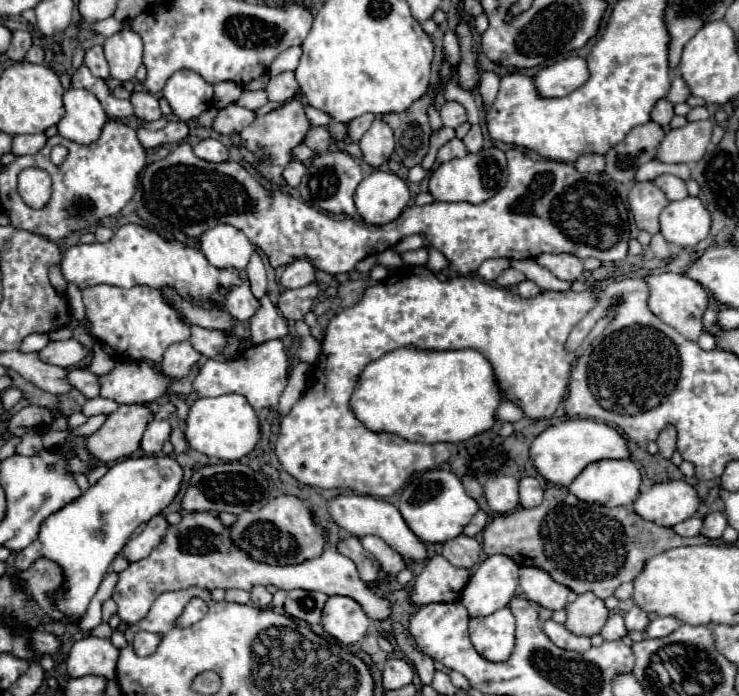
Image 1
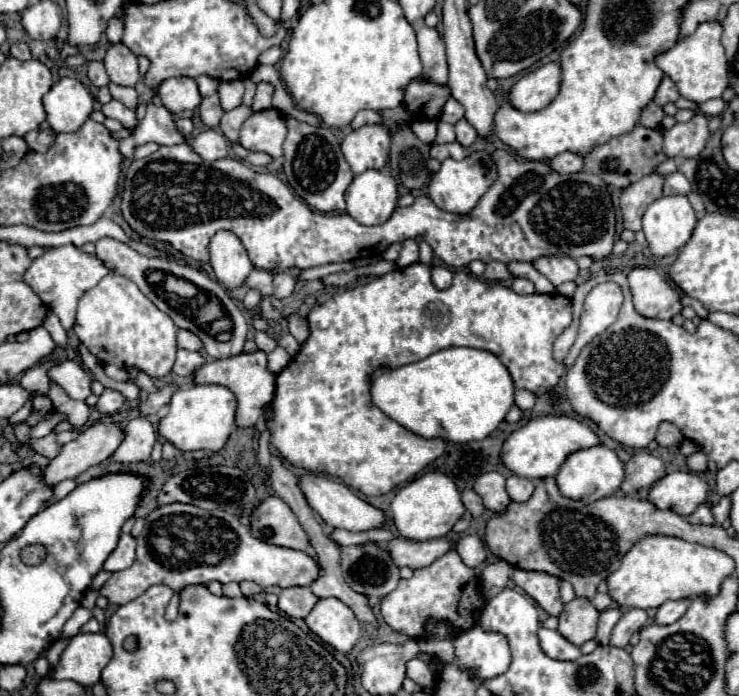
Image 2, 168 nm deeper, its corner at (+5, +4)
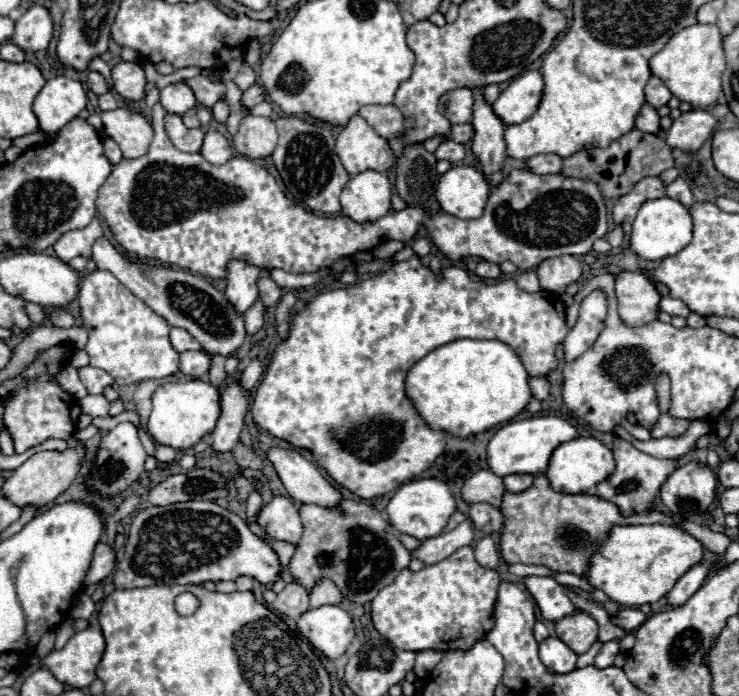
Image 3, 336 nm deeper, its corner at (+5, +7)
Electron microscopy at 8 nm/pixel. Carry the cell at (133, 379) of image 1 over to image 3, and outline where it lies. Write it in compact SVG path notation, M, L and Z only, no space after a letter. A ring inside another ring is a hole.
M85 396L83 400L79 400L81 404L81 410L83 414L89 414L89 416L107 416L109 412L109 402L105 400L105 396Z

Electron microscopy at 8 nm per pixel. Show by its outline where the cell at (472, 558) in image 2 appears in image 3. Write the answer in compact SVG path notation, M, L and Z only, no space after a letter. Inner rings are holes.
M485 536L483 540L479 540L475 544L475 556L477 556L477 562L483 566L483 568L489 568L489 570L497 570L499 564L501 564L501 556L499 556L499 550L495 546L495 540L491 544L491 536Z

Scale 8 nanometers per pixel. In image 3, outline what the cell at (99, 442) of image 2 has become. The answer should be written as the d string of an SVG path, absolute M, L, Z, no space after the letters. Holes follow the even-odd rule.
M81 446L67 448L65 452L37 452L25 464L21 464L19 468L15 468L11 472L11 476L5 480L5 484L1 488L3 496L19 508L27 508L27 506L43 508L47 504L51 504L63 490L67 490L71 486L71 482L75 480L77 472L79 472L81 458L83 458Z

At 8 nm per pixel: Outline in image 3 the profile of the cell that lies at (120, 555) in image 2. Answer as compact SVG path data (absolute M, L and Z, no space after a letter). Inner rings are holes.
M101 540L95 546L91 566L85 574L85 586L91 586L91 584L105 580L109 576L109 572L113 570L113 566L115 566L115 550L111 546L107 546L105 540Z

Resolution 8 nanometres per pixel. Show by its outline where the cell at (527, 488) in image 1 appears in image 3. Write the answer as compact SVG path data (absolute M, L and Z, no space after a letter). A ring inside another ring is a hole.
M511 474L503 478L503 484L509 492L523 492L529 484L533 484L533 474Z

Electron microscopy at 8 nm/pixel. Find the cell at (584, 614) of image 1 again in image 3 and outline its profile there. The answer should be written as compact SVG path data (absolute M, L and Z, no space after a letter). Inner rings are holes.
M573 612L555 624L557 638L563 640L575 654L583 654L597 640L597 622L587 612Z

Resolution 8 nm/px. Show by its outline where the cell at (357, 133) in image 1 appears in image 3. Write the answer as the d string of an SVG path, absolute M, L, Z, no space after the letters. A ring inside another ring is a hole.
M393 104L363 106L359 110L359 116L363 116L369 122L369 126L383 138L391 138L391 136L399 134L403 128L403 116Z

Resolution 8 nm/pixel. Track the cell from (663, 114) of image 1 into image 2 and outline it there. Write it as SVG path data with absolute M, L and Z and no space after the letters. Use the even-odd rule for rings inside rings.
M649 103L645 109L643 109L643 113L641 113L641 125L645 125L645 127L653 127L653 129L659 129L661 127L661 119L665 117L665 113L663 113L663 109L657 105L657 103Z

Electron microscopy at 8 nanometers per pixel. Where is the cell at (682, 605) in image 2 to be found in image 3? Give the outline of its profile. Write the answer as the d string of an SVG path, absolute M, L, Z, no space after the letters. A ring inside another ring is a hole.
M699 562L699 564L695 564L695 566L691 566L691 568L675 582L675 586L671 588L671 592L667 594L669 604L671 604L673 608L685 604L685 602L701 588L707 572L709 572L707 562Z

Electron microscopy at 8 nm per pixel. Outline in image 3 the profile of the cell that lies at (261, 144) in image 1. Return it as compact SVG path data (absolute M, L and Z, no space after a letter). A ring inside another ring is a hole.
M247 114L237 134L233 136L233 146L239 154L247 158L265 158L271 156L273 148L277 146L277 128L275 122L263 116Z

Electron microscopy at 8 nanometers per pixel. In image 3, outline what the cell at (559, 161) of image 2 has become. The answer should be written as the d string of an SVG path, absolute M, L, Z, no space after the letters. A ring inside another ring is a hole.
M537 154L527 158L525 164L531 172L537 172L537 174L559 174L563 158L559 158L557 154Z

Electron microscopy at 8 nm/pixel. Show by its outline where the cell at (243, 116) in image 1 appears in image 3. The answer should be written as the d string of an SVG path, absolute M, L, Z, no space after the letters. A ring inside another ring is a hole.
M195 76L195 78L189 78L189 80L183 80L195 94L197 102L211 108L217 100L223 98L223 92L225 92L225 84L223 82L211 82L203 76Z

